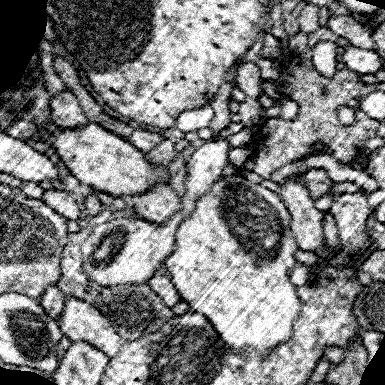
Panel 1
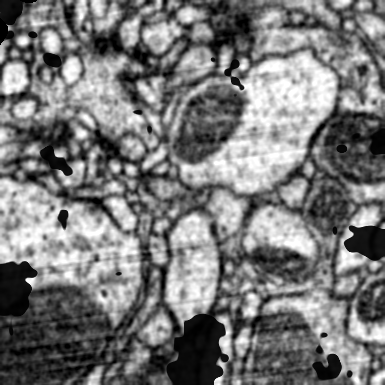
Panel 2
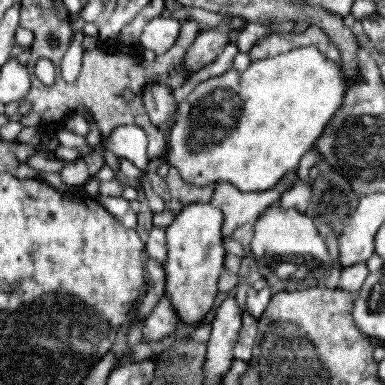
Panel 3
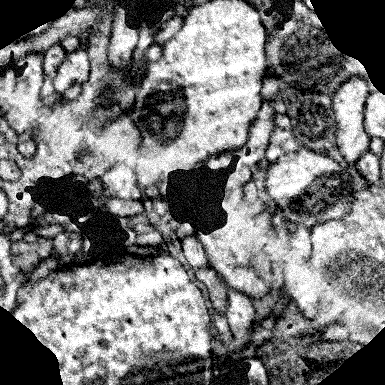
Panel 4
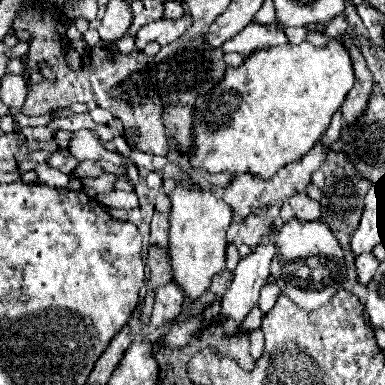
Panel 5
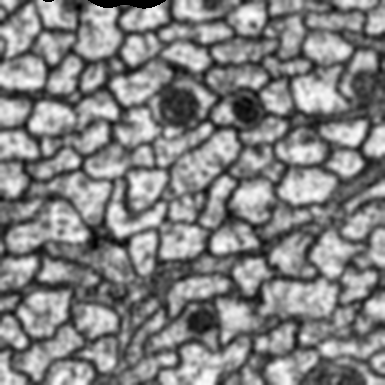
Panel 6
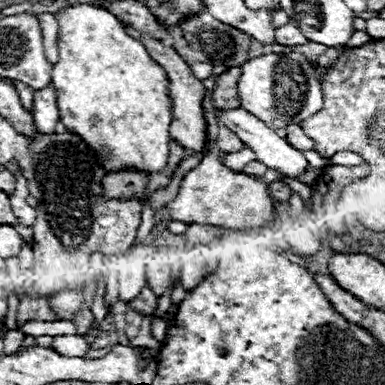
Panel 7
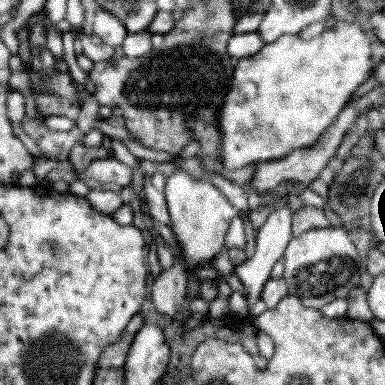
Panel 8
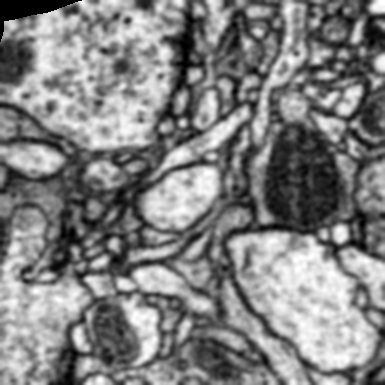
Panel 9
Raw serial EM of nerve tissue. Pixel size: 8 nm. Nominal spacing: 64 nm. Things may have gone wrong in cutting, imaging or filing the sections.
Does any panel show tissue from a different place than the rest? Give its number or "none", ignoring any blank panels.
6

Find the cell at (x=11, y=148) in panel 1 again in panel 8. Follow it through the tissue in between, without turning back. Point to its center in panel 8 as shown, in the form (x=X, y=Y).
(x=273, y=240)

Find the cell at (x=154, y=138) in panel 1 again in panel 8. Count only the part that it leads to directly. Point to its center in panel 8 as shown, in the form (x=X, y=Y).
(x=159, y=211)

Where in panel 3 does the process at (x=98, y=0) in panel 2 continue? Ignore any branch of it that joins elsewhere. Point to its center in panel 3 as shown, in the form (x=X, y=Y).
(x=91, y=13)

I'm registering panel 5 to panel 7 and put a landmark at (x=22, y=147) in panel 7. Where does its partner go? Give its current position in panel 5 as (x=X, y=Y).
(x=206, y=25)

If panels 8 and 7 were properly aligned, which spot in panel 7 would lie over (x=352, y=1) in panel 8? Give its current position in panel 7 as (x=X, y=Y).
(x=28, y=0)

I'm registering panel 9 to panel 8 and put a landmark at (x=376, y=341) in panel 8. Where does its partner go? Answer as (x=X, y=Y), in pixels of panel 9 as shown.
(x=52, y=383)

